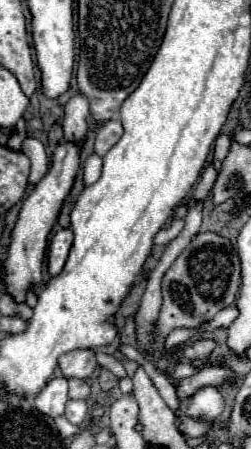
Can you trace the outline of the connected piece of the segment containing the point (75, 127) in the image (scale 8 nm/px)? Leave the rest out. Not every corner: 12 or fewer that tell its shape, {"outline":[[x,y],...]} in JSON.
{"outline":[[73,95],[65,105],[65,141],[85,141],[89,101]]}

